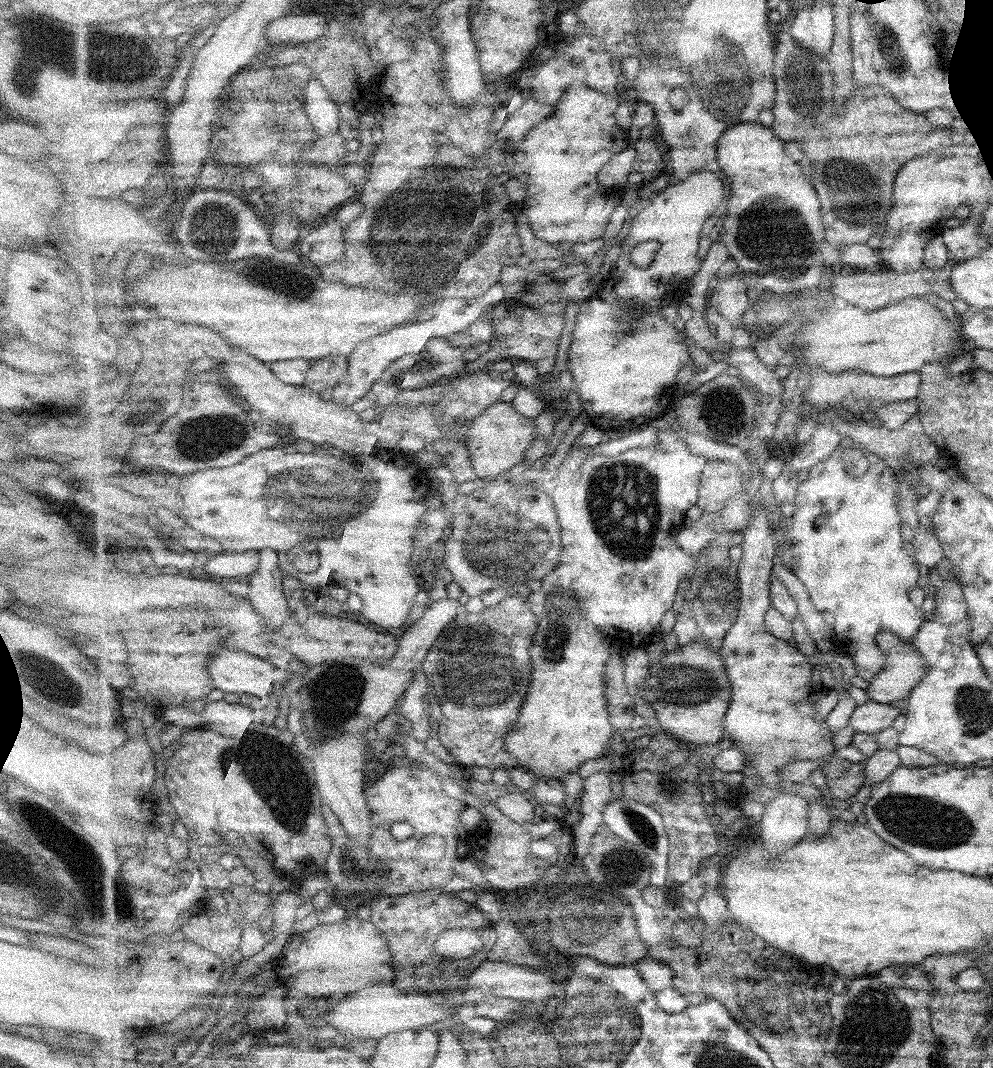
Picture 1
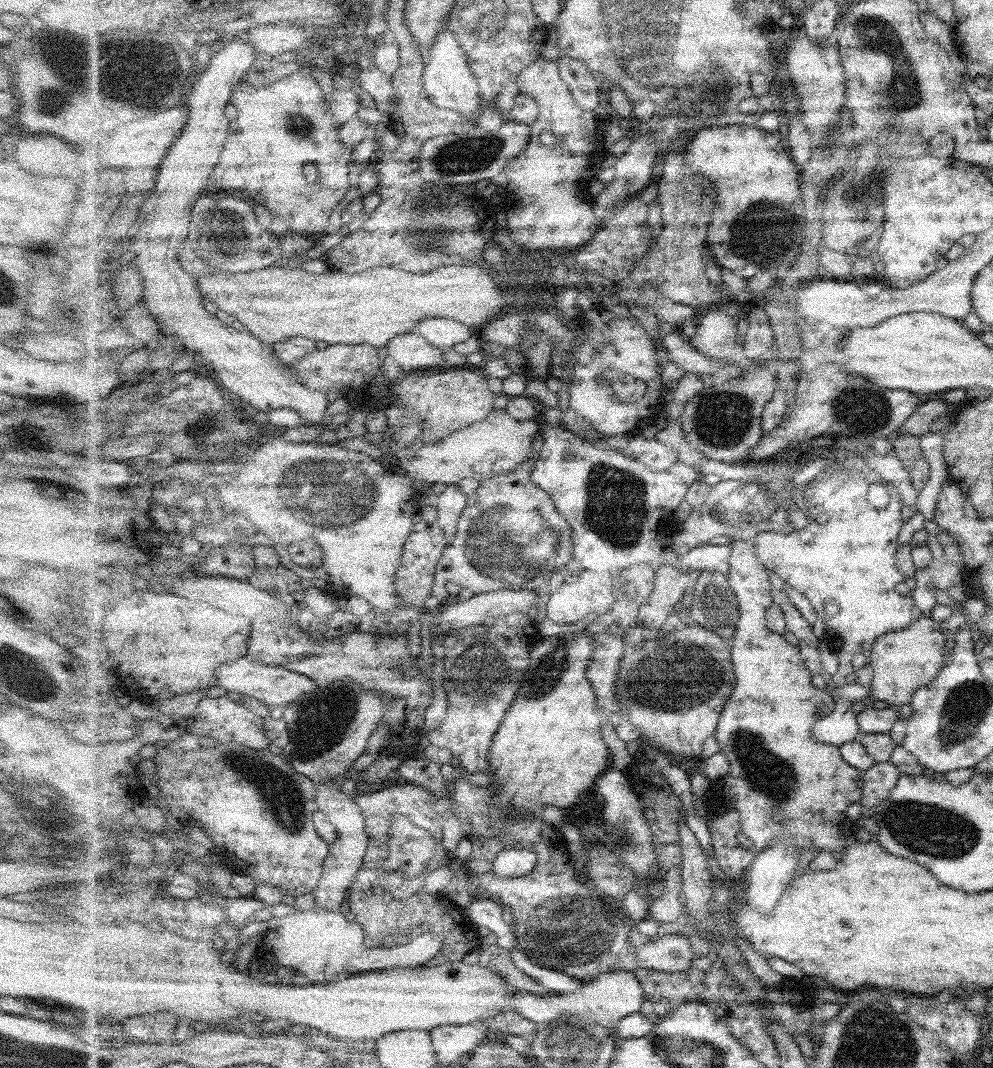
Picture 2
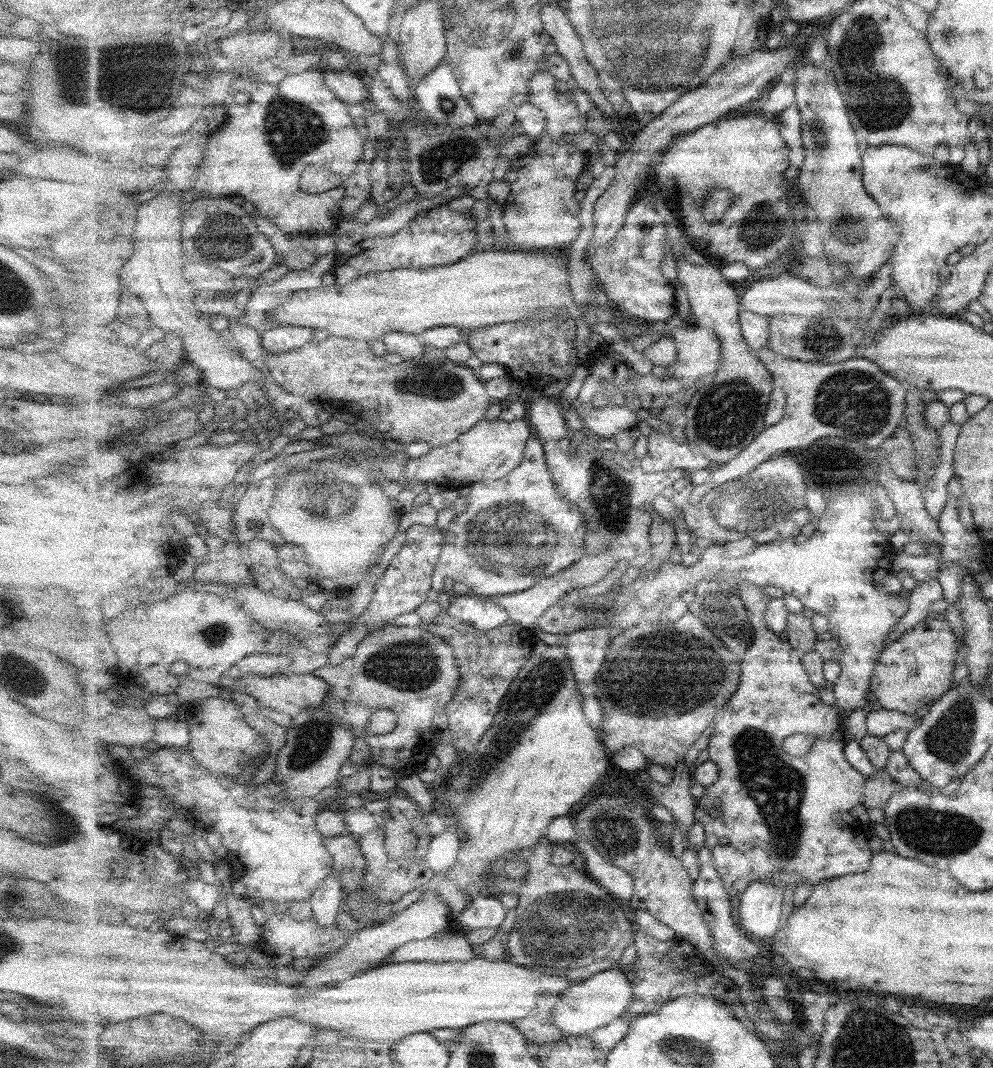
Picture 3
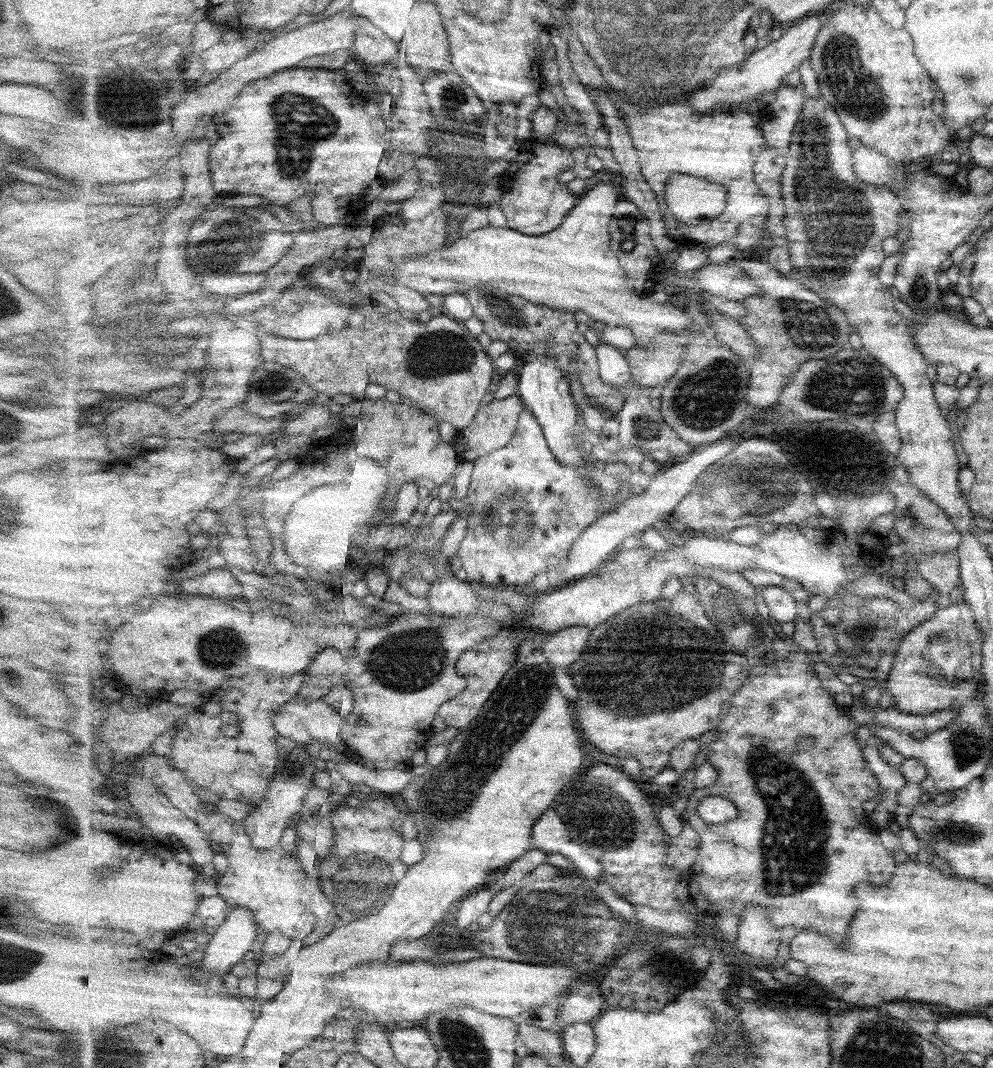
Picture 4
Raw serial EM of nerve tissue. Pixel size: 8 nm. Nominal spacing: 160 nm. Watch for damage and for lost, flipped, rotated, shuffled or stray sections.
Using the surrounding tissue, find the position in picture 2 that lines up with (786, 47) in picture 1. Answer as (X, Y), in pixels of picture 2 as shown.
(787, 54)

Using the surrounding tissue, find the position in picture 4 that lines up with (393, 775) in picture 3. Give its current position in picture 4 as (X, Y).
(380, 772)

